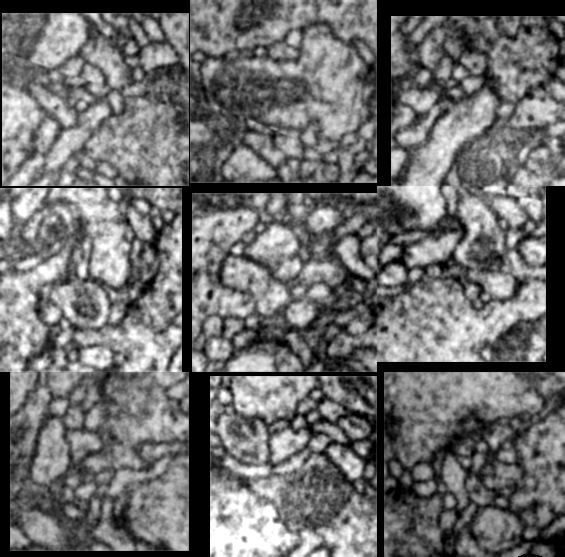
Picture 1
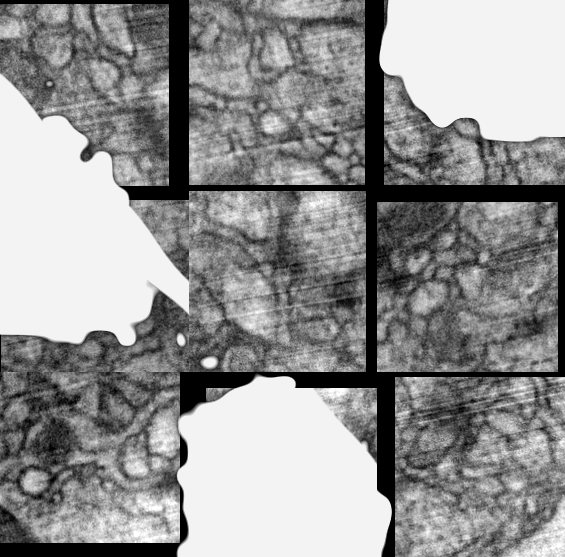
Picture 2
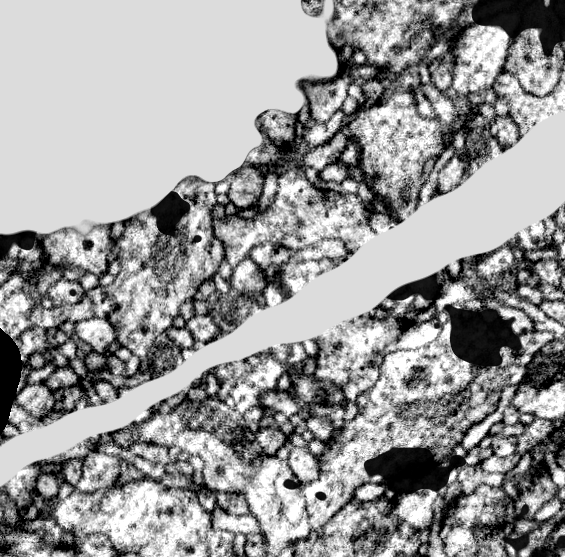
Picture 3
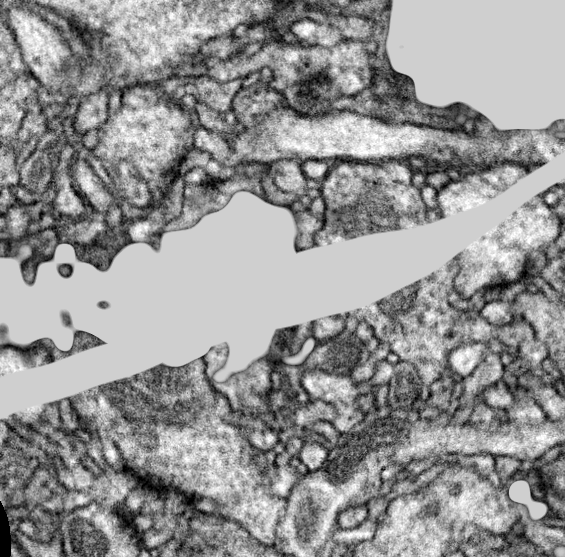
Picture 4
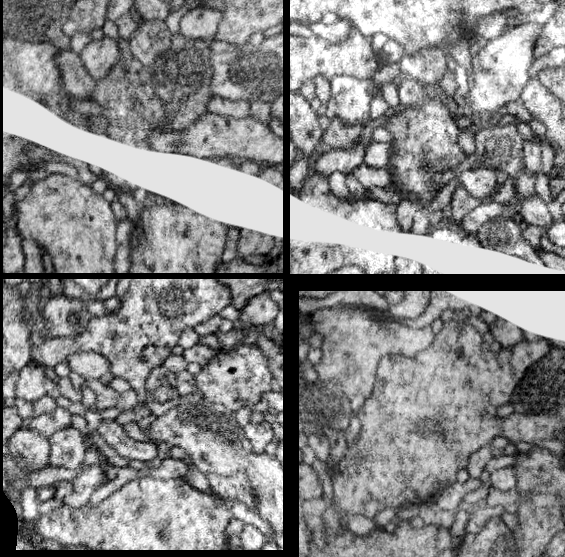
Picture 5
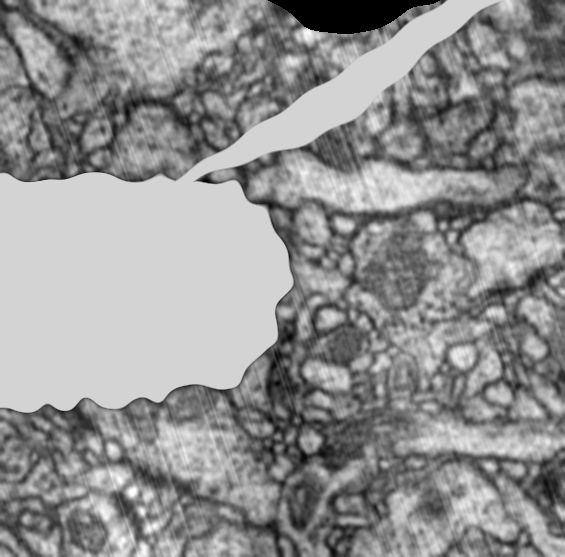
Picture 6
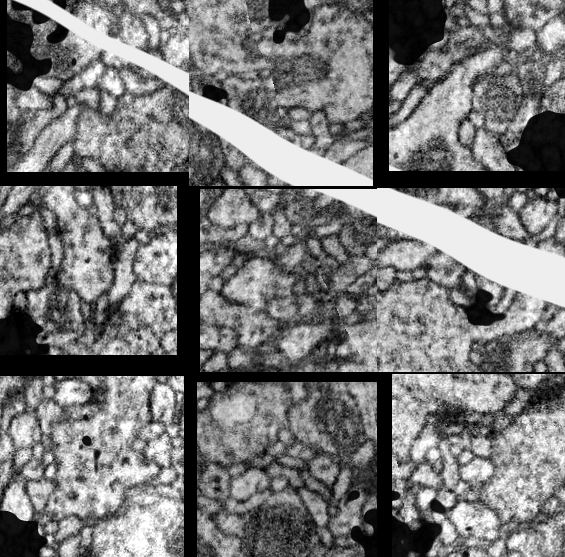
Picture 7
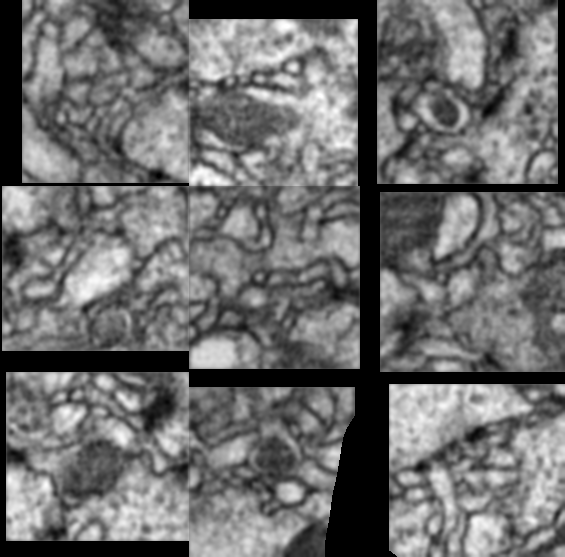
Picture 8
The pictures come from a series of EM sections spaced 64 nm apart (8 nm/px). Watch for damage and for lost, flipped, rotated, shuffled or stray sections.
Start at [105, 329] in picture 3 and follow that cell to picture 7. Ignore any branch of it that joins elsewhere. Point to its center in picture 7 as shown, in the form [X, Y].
[71, 393]

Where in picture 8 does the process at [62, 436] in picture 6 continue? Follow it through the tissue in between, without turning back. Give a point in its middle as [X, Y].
[498, 457]

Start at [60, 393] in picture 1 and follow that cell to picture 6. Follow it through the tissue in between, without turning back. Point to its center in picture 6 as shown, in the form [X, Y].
[532, 345]

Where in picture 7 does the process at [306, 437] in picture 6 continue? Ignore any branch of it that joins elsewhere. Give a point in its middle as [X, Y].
[253, 481]

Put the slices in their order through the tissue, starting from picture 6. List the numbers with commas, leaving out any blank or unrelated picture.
6, 4, 3, 5, 2, 8, 1, 7

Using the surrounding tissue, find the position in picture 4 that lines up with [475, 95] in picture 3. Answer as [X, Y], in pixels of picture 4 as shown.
[60, 99]

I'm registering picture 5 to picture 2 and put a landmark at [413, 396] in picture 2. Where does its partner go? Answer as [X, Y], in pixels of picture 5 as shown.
[142, 389]

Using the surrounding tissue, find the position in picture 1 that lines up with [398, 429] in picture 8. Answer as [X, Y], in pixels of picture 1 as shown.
[411, 422]

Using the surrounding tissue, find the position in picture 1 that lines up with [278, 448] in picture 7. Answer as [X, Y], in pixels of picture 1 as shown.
[313, 409]

